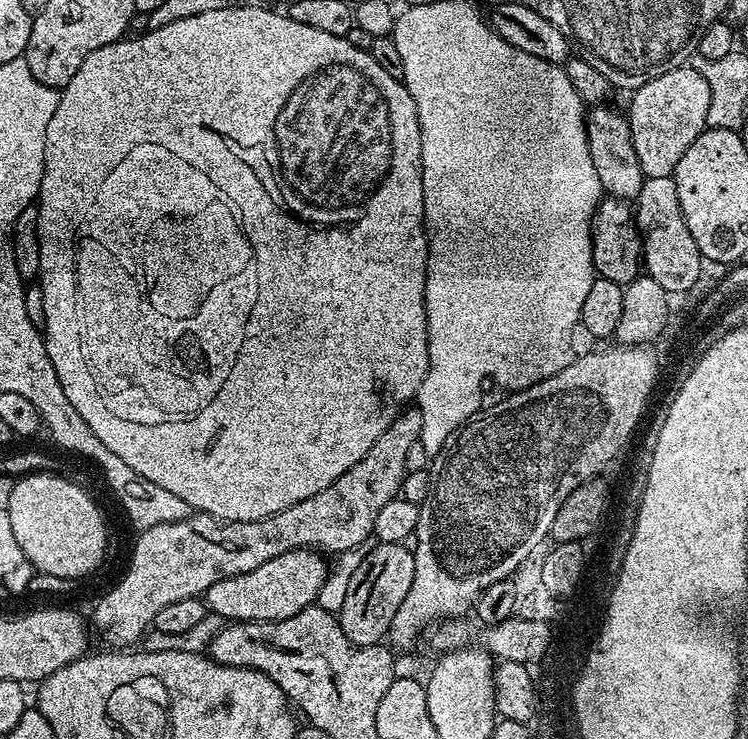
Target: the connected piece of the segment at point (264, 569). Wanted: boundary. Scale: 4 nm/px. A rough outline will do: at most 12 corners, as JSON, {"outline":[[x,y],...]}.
{"outline":[[295,548],[202,599],[225,622],[294,618],[330,564]]}

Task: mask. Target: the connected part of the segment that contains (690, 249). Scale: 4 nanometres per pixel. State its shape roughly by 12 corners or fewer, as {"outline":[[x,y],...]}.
{"outline":[[672,176],[634,201],[647,276],[669,294],[700,280],[702,257]]}

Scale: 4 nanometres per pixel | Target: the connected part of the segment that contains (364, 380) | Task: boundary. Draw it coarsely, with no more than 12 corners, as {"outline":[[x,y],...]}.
{"outline":[[268,8],[94,50],[46,354],[217,520],[428,369],[403,79]]}

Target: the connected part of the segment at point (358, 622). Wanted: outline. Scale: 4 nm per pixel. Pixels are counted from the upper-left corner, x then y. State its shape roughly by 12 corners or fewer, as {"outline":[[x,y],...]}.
{"outline":[[405,543],[369,547],[338,614],[357,648],[381,643],[413,582]]}

